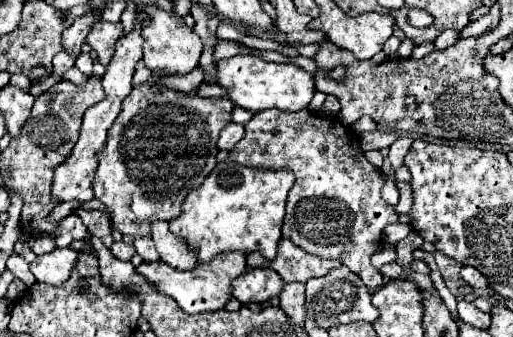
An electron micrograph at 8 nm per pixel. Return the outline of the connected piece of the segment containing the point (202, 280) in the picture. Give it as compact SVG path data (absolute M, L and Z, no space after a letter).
M220 254L220 258L214 258L212 262L204 266L196 266L192 272L180 272L168 266L166 262L142 262L136 268L148 282L154 282L162 294L168 294L178 302L178 306L186 314L198 314L198 312L214 312L222 310L226 302L232 298L232 280L242 276L248 266L246 266L246 256L244 254Z

